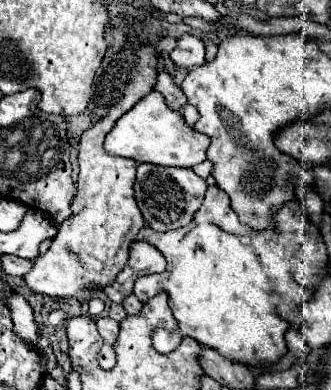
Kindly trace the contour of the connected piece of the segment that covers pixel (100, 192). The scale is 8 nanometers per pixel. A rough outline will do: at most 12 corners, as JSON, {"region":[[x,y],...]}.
{"region":[[136,50],[124,96],[80,138],[78,194],[50,250],[34,292],[104,290],[144,228],[136,162],[102,148],[156,82]]}

